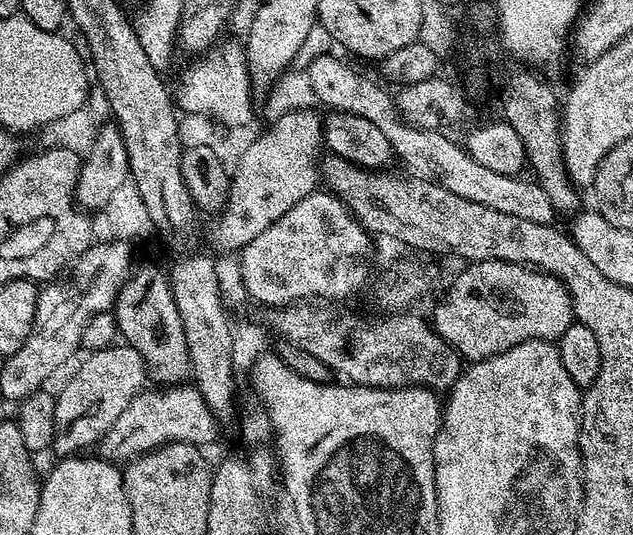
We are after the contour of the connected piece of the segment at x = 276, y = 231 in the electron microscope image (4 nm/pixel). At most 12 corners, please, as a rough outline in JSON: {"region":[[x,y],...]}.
{"region":[[328,189],[240,249],[250,300],[345,299],[374,236]]}

